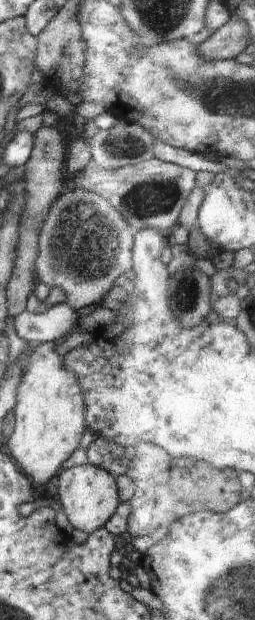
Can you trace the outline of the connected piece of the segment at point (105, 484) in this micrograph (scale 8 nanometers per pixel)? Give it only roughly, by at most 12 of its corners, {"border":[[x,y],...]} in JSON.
{"border":[[86,463],[61,468],[63,512],[88,535],[121,502],[115,477]]}

